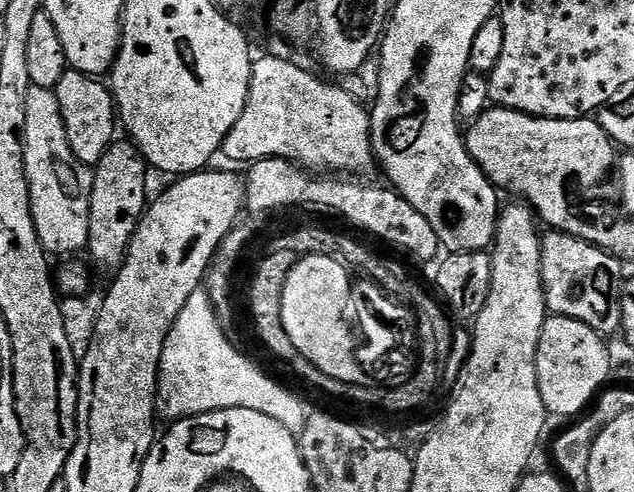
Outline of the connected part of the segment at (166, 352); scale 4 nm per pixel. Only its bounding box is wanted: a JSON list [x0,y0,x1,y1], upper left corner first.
[158,289,308,437]

